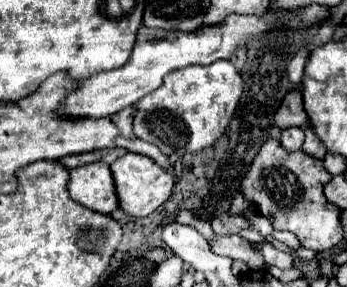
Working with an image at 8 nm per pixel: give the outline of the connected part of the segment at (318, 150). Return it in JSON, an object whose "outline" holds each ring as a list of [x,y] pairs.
{"outline":[[[308,125],[308,127],[304,129],[304,133],[306,133],[306,141],[304,141],[304,145],[302,145],[302,151],[310,153],[312,157],[320,157],[320,159],[324,159],[324,155],[326,155],[326,147],[324,147],[324,143],[320,141],[320,137],[316,135],[314,127]]]}

